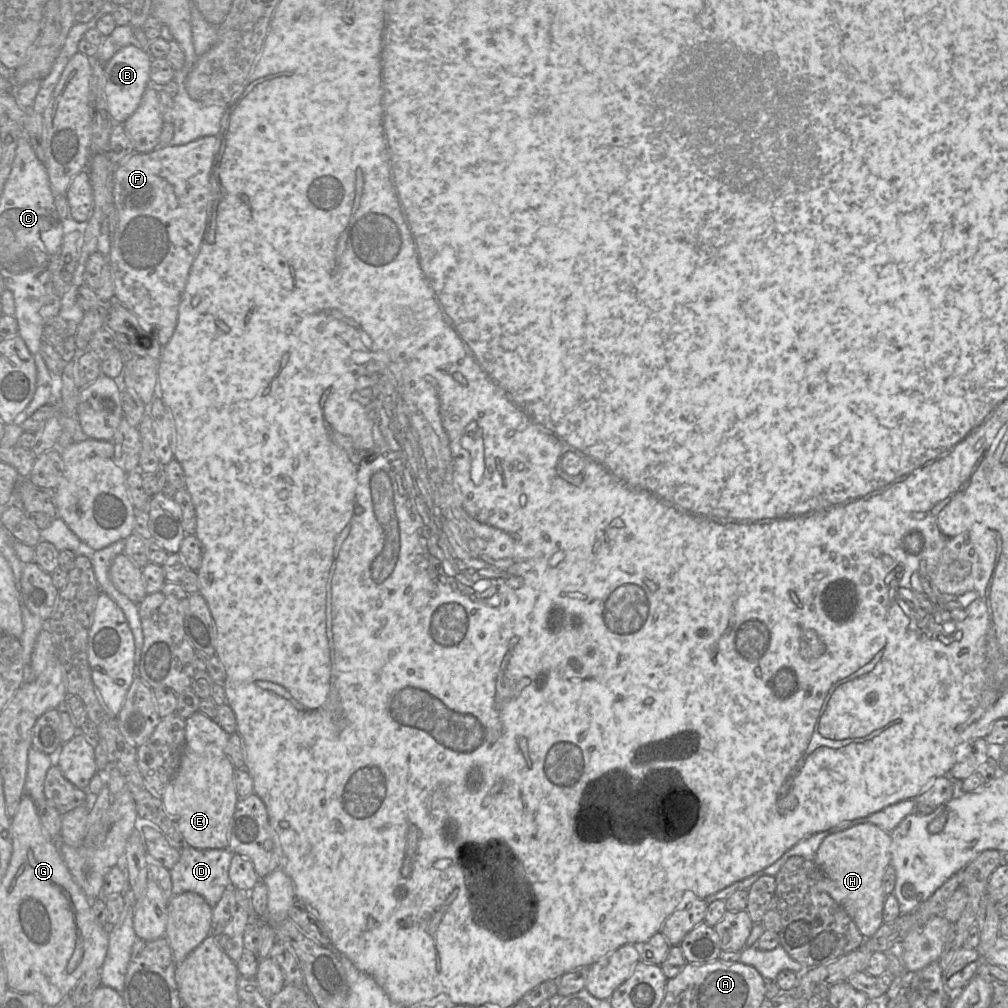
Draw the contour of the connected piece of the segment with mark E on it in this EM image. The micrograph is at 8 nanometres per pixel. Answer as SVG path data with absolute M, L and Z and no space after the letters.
M200 711L185 719L185 745L177 770L161 801L186 846L223 849L229 844L232 818L238 802L234 766L226 754L229 734Z

